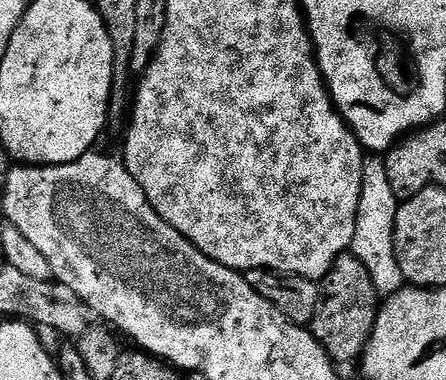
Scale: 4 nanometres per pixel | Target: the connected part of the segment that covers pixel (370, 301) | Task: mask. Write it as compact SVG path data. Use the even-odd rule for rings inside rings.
M345 253L336 258L334 265L322 280L320 307L310 324L312 336L320 342L333 364L348 363L363 354L364 346L372 335L372 325L378 310L378 294L370 273L354 254Z

